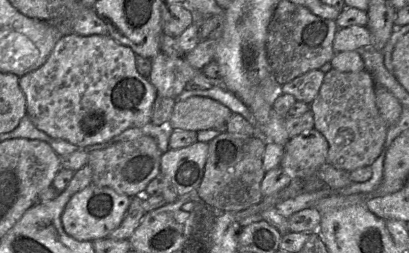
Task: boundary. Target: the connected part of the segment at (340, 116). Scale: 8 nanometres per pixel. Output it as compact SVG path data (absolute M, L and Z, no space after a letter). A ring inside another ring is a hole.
M332 69L325 74L320 90L310 105L315 129L328 142L327 164L353 171L367 167L382 152L388 125L376 105L375 80L365 69L359 72L340 72Z

